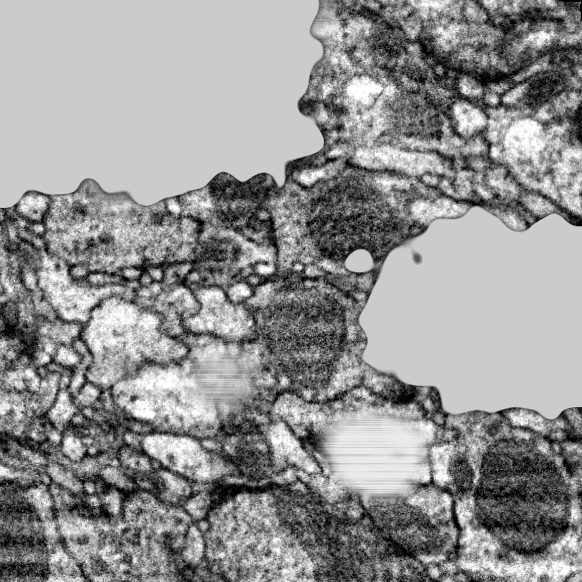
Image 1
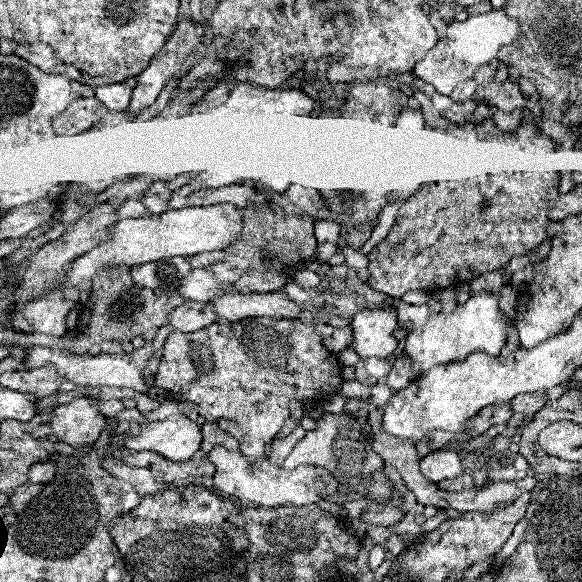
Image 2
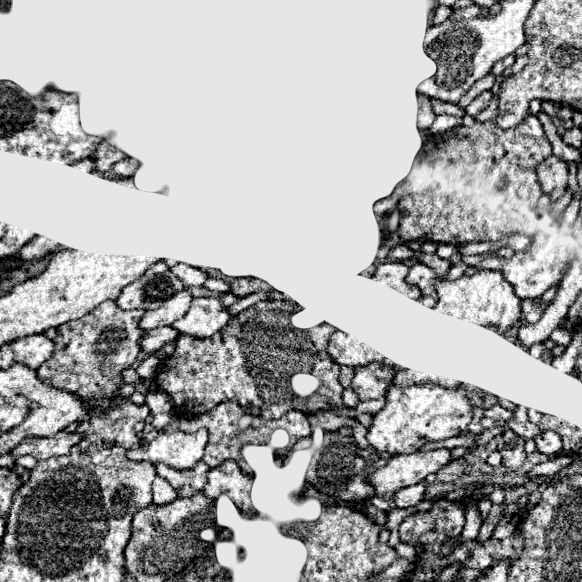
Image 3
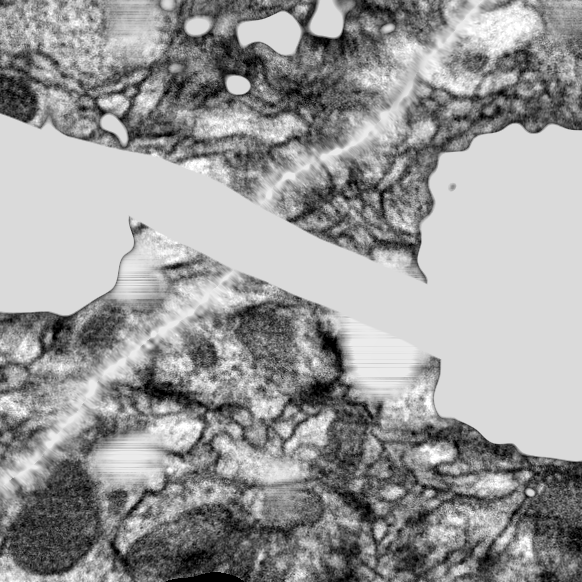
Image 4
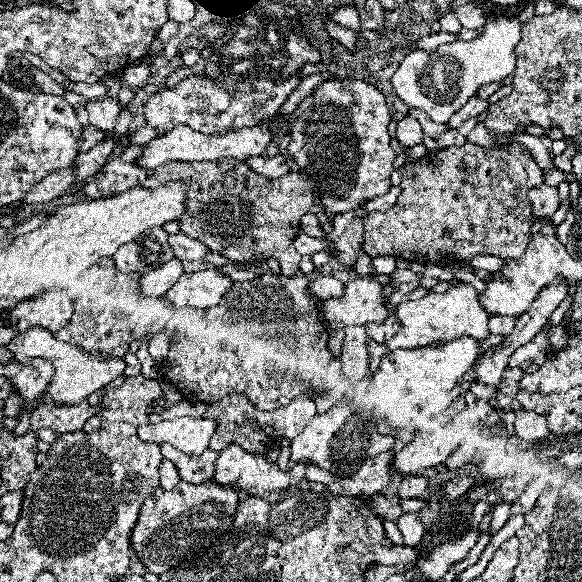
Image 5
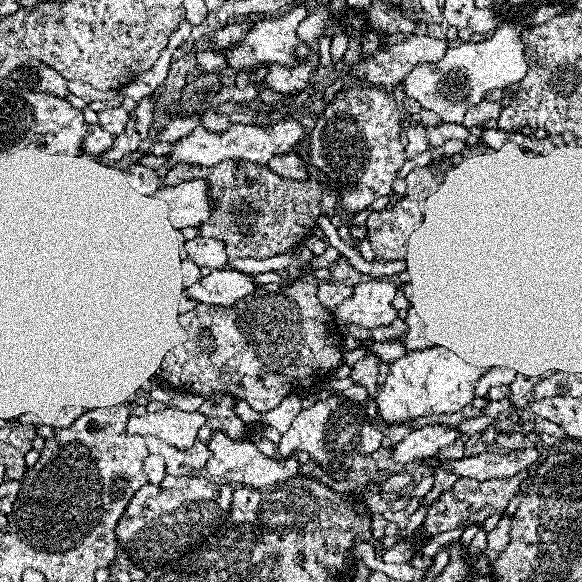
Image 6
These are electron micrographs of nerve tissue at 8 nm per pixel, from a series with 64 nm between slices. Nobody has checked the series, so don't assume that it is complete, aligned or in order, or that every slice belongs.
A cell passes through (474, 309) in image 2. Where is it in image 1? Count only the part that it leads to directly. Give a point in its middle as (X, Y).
(120, 337)

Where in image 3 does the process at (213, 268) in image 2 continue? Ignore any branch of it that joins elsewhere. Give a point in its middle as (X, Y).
(191, 276)

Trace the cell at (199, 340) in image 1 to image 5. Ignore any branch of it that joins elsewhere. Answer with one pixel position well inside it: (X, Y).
(354, 353)

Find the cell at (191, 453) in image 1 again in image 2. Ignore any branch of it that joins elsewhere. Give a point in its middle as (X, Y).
(443, 464)

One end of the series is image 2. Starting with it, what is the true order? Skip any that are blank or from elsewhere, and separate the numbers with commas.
2, 4, 6, 5, 3, 1

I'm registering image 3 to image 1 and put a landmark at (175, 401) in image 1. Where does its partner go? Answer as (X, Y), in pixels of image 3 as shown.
(407, 425)

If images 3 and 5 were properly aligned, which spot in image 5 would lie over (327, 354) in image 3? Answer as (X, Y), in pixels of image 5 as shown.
(316, 323)

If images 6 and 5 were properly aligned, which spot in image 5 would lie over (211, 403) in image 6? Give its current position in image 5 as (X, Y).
(222, 407)

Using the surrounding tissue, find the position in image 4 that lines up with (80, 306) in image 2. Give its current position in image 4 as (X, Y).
(58, 324)

